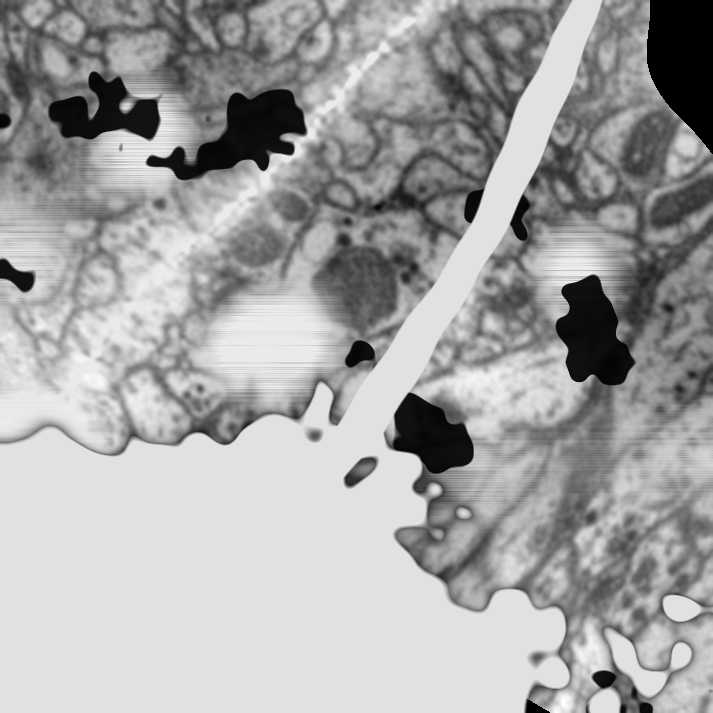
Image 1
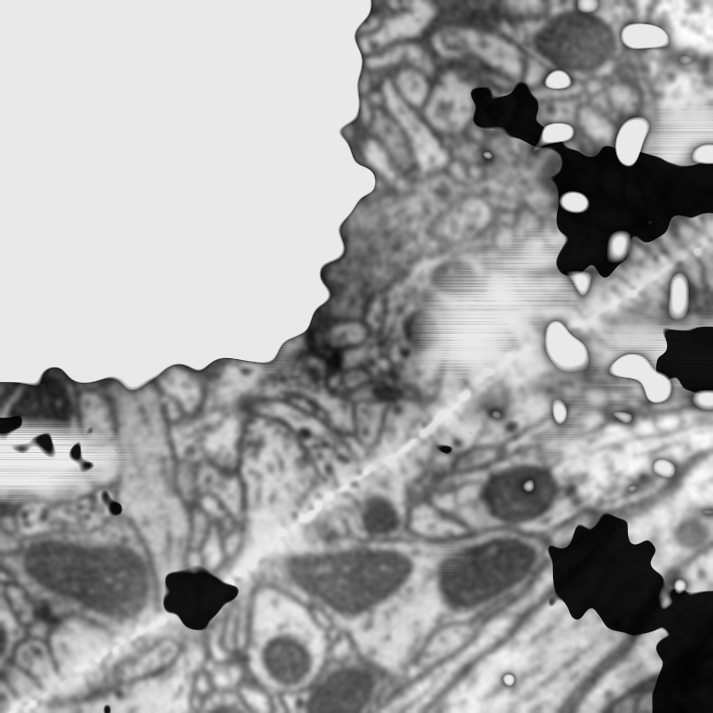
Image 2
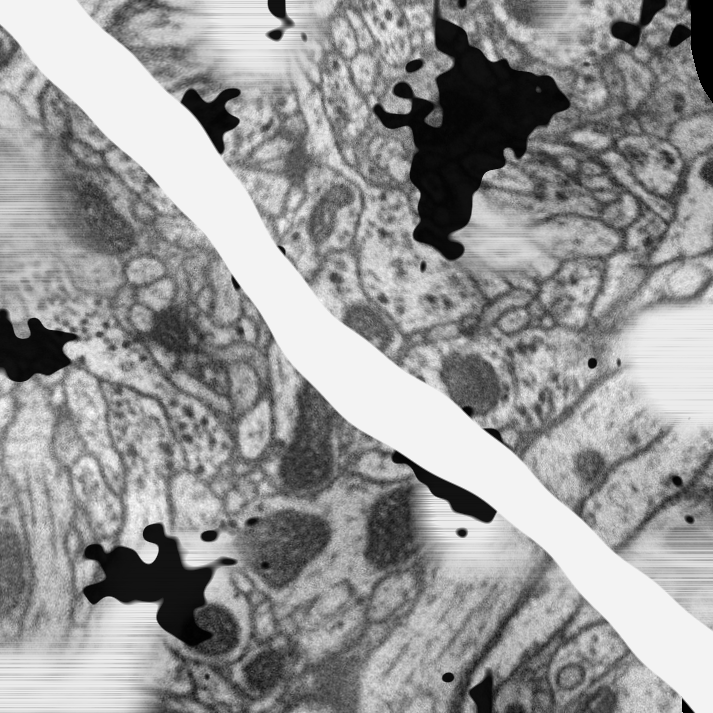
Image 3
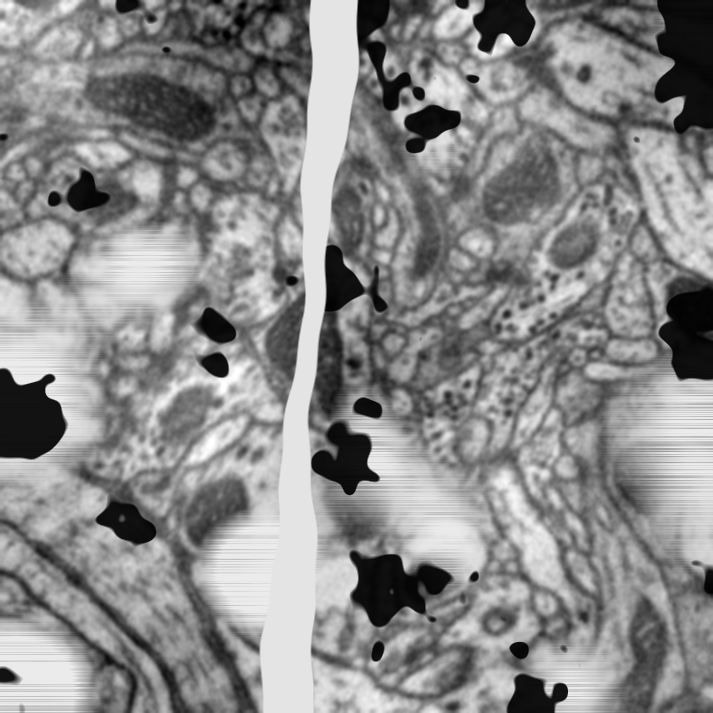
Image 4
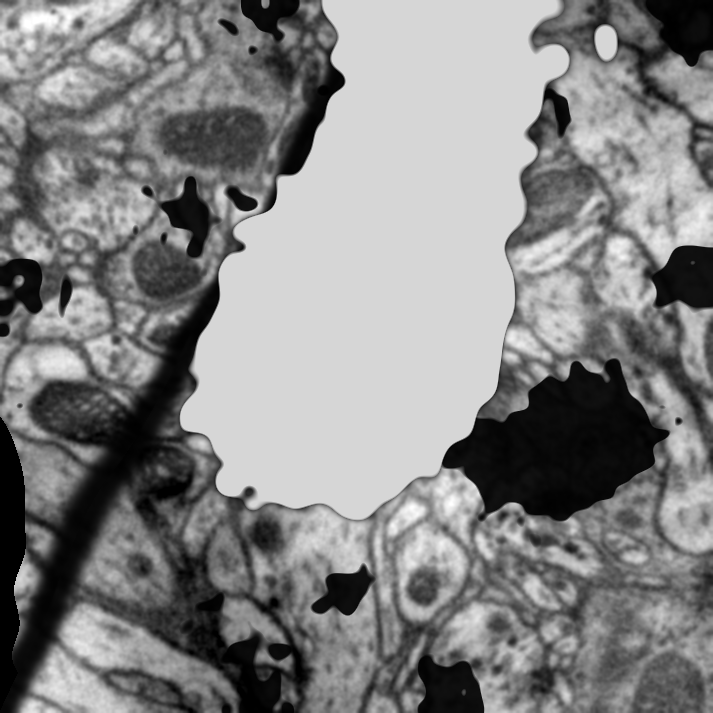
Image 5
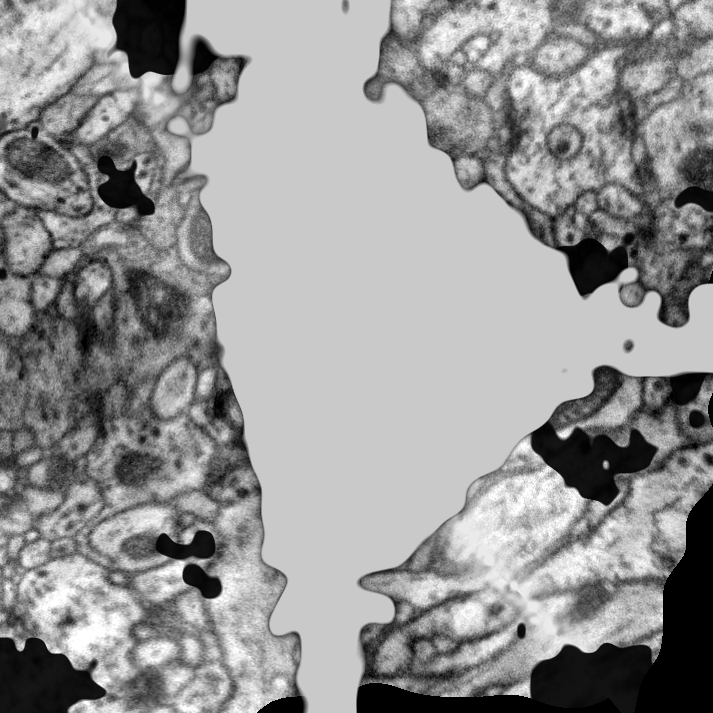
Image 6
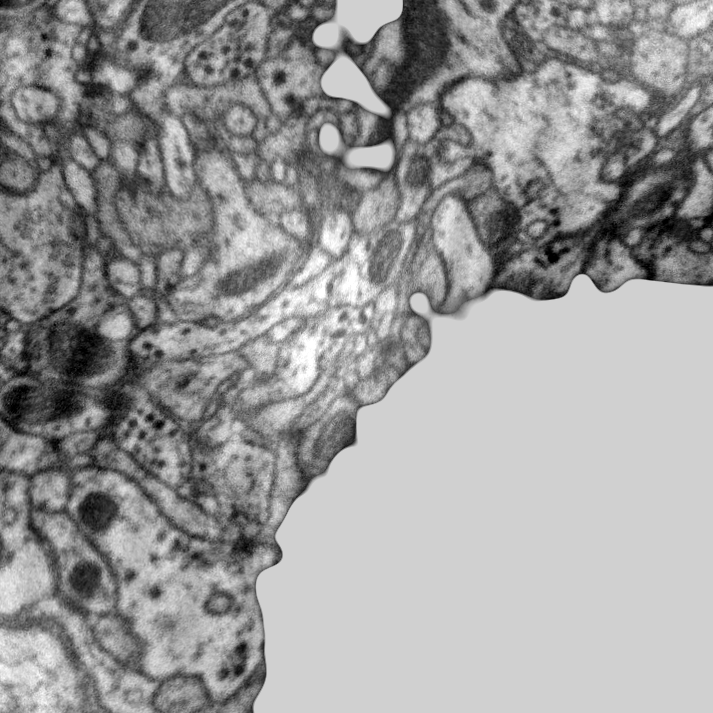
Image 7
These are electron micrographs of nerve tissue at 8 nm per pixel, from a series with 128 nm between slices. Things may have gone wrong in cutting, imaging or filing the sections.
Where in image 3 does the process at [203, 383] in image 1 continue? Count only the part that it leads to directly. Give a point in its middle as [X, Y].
[80, 323]

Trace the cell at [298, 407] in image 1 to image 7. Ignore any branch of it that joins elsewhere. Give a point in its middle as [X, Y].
[85, 574]

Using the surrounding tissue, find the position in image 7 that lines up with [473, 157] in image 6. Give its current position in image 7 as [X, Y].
[118, 265]

